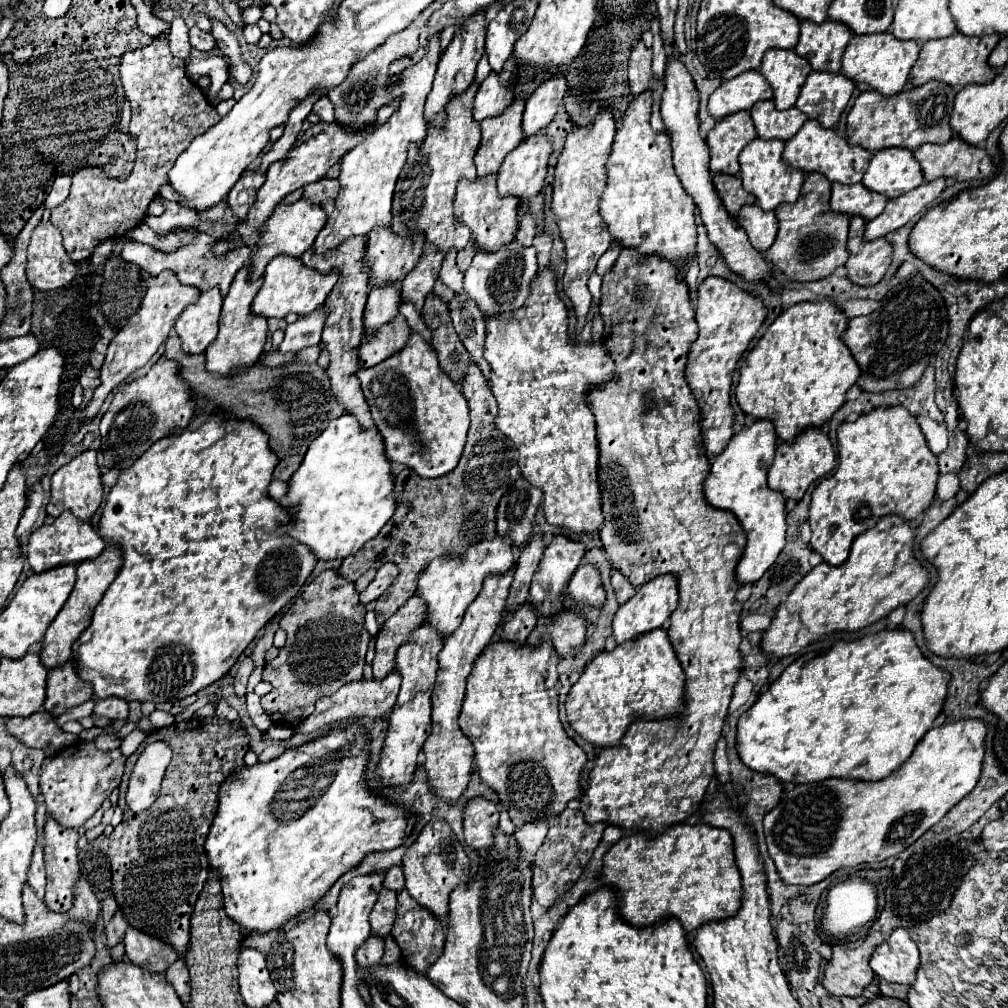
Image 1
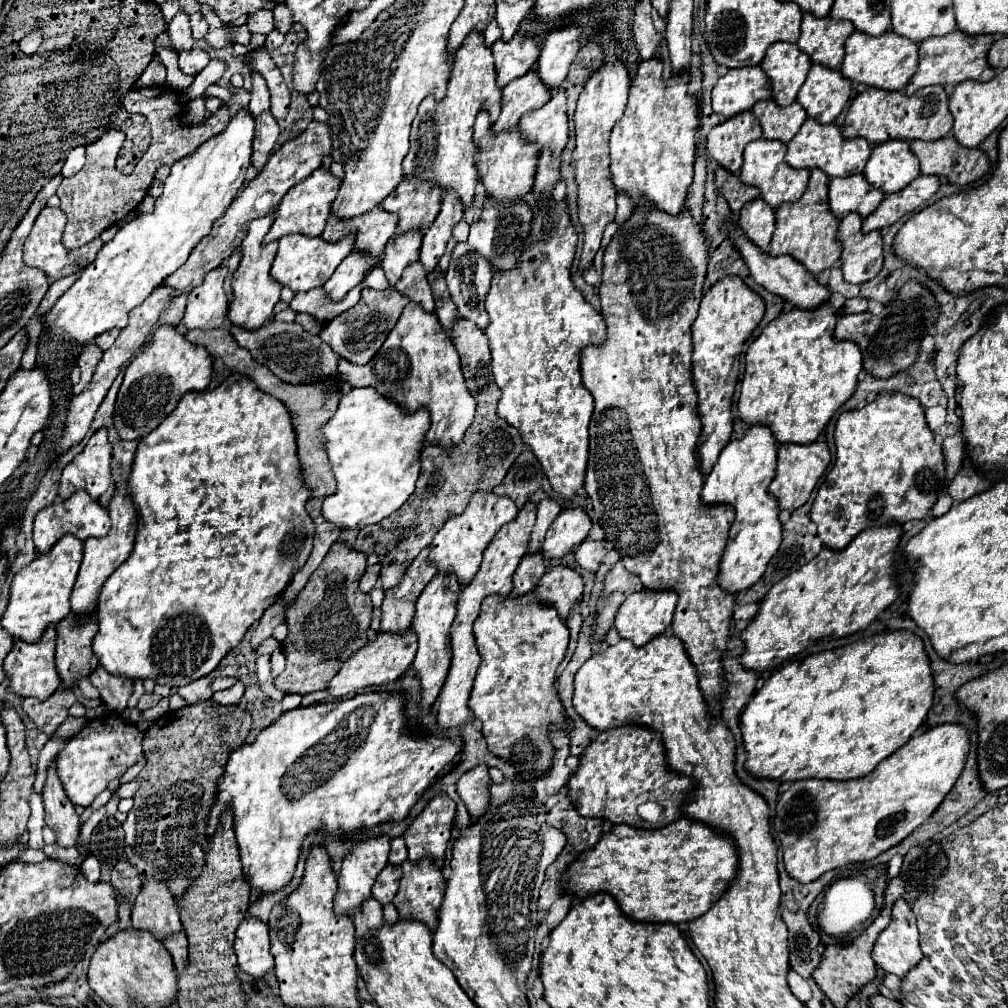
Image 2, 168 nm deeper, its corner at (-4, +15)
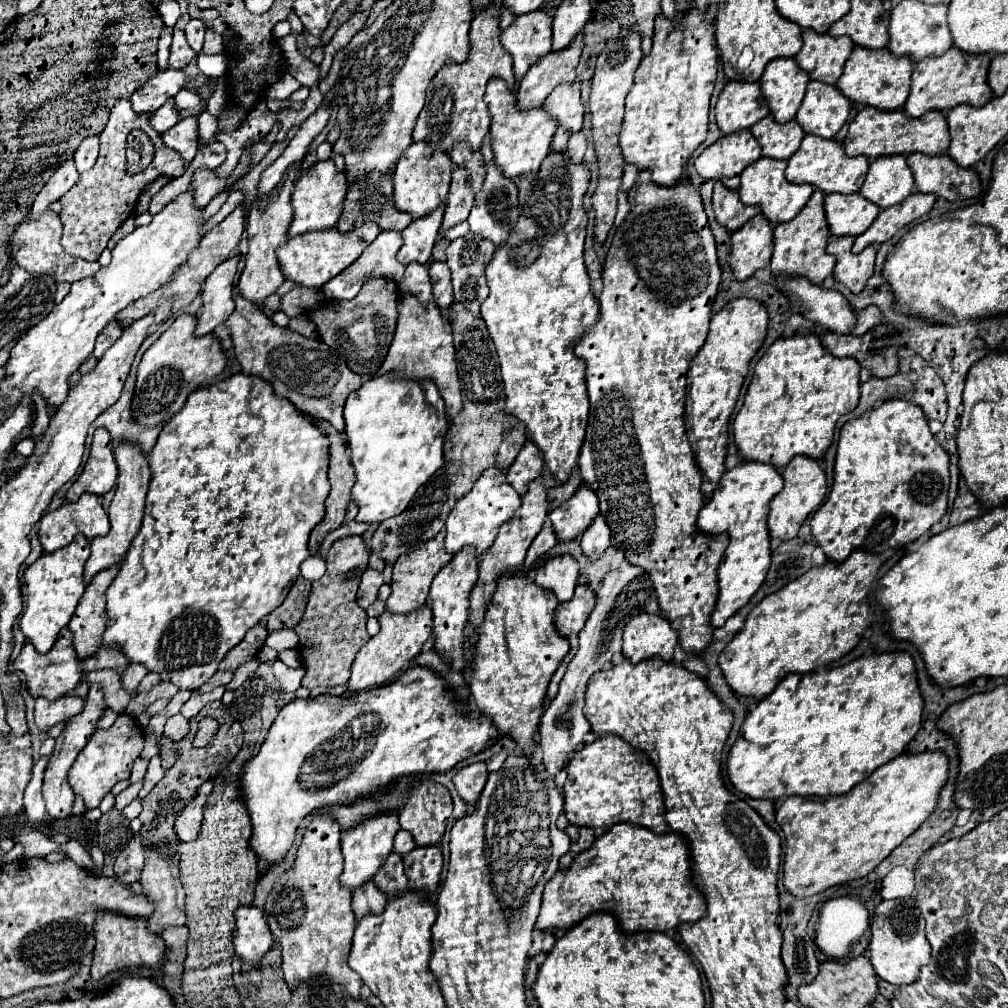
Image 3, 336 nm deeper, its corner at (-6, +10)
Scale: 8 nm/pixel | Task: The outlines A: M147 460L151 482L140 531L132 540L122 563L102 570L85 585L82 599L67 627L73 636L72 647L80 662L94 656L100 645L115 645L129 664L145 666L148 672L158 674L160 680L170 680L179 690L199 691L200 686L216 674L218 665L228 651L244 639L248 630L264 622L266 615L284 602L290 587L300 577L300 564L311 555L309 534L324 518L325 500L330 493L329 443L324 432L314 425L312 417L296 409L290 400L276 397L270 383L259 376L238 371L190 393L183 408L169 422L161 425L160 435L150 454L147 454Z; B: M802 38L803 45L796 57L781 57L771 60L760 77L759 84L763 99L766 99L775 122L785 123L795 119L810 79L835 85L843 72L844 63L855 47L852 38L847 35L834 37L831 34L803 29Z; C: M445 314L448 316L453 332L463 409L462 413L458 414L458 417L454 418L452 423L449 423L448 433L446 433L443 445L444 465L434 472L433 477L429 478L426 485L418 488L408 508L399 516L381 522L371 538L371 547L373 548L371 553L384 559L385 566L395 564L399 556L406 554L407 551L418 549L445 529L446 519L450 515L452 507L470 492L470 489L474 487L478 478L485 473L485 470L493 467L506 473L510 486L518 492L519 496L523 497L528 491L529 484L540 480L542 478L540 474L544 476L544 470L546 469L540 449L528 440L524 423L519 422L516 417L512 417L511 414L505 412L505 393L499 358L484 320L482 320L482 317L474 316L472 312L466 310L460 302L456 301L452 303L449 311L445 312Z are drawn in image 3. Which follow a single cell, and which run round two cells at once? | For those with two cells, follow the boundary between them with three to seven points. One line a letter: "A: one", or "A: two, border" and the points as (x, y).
A: two, border (121, 563), (113, 579), (105, 589), (106, 625), (102, 635), (103, 644)
B: two, border (795, 57), (794, 60), (811, 78)
C: two, border (527, 439), (515, 456), (506, 472)

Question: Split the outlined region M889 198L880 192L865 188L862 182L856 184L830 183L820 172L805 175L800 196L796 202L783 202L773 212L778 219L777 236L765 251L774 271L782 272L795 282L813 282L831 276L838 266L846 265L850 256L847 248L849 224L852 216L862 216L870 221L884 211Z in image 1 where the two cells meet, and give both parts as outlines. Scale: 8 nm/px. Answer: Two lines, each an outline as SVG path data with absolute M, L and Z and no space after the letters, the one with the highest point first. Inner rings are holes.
M820 172L805 175L800 196L796 202L783 202L773 212L778 219L777 236L765 251L774 271L782 272L786 278L795 282L813 282L831 276L838 266L846 265L850 256L847 248L851 217L834 212L830 207L831 183Z
M862 182L856 184L831 183L830 207L834 212L862 216L870 221L884 211L889 198L880 192L865 188Z

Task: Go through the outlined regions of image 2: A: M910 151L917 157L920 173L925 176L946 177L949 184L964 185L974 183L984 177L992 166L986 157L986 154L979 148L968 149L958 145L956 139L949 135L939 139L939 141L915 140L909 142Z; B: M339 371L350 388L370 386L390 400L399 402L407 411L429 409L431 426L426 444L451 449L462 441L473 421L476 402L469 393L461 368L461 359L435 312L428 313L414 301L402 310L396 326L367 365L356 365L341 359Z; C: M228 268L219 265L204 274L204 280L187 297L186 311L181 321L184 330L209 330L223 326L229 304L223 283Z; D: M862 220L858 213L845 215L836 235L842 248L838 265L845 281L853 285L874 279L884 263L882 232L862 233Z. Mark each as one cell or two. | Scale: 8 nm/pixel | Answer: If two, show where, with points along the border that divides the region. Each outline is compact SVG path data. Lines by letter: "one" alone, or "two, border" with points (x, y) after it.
A: one
B: one
C: one
D: one

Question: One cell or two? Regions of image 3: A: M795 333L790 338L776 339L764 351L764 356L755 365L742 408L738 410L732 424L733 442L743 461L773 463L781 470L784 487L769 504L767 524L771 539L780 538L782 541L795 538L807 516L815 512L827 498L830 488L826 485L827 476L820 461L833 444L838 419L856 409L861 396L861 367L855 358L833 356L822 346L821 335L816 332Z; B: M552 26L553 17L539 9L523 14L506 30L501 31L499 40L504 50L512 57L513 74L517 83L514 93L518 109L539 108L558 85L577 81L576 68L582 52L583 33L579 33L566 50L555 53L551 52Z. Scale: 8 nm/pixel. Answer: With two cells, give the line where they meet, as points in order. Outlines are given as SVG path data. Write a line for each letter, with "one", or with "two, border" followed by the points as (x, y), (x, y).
A: two, border (819, 461), (808, 455), (797, 454), (781, 470)
B: two, border (550, 51), (540, 57), (517, 83)

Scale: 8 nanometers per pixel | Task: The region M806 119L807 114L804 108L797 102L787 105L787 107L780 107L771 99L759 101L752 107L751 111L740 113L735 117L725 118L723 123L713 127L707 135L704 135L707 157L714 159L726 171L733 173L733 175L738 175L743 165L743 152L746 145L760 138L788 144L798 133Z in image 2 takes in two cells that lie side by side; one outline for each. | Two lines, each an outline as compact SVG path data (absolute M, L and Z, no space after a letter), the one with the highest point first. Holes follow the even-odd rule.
M774 100L759 101L752 107L752 114L760 122L762 138L788 144L807 119L807 114L797 102L780 107Z
M751 111L725 118L723 123L713 127L703 137L707 157L714 159L719 166L733 175L738 175L740 172L746 145L760 138L762 128Z

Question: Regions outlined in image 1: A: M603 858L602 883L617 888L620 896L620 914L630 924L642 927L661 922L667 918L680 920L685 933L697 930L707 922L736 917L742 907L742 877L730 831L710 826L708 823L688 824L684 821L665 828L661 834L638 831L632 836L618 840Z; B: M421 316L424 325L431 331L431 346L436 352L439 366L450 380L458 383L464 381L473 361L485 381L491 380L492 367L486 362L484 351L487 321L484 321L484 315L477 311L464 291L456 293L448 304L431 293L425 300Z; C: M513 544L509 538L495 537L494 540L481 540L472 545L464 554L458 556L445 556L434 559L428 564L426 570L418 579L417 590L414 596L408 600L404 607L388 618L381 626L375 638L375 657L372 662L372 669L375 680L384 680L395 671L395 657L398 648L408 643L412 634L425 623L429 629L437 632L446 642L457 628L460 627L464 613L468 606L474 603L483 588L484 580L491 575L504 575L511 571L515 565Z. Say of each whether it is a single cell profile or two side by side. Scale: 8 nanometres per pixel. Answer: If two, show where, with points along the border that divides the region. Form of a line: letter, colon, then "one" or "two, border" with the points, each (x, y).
A: one
B: two, border (447, 304), (453, 327), (472, 361)
C: two, border (416, 594), (424, 607), (423, 619), (425, 622)

